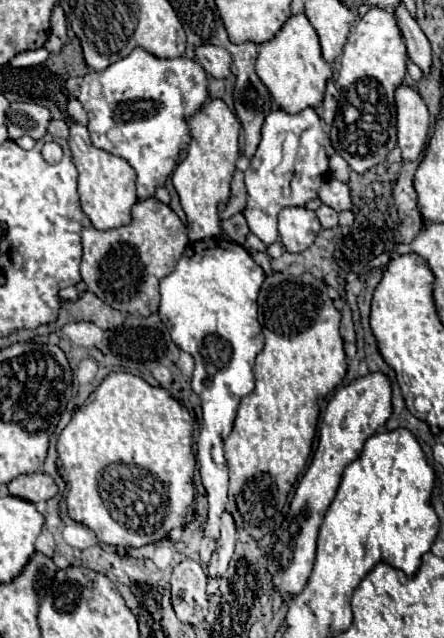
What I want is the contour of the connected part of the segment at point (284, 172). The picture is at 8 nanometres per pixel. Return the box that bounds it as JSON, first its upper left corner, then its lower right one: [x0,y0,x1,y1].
[243,109,329,245]

